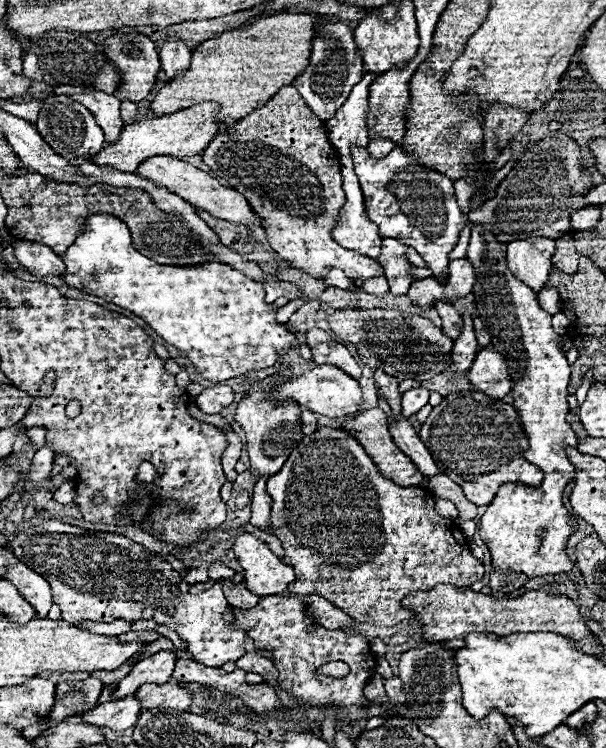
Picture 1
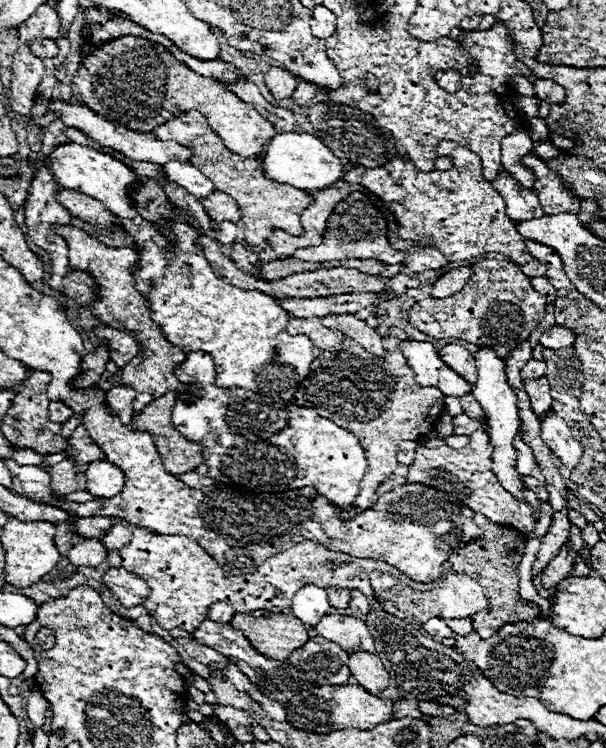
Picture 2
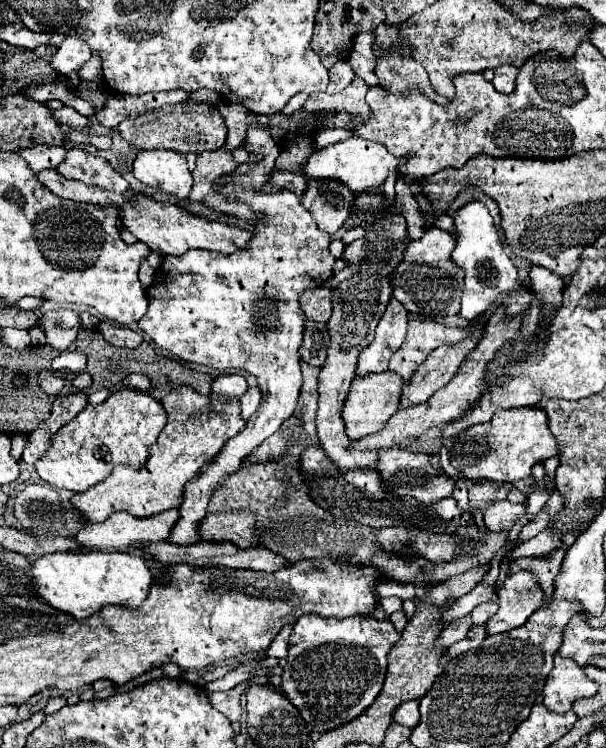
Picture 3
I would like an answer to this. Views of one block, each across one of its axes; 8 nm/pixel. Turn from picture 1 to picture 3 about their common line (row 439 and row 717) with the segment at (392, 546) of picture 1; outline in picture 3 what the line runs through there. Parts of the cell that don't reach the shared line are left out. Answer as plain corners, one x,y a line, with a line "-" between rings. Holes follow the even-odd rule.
306,614
306,616
300,616
294,624
294,630
290,634
290,642
288,642
288,664
284,668
284,674
282,674
282,690
286,692
288,700
300,710
302,718
306,720
306,724
312,726
312,730
320,730
320,732
328,732
336,726
342,726
350,720
354,720
356,716
360,716
372,702
374,698
378,696
378,692
382,690
382,684
384,684
384,676
386,676
386,656
390,652
390,648
398,642
400,638
400,632
392,626
390,620
376,620
374,616
362,616
362,614
356,614
356,616
348,616
348,618
324,618
324,616
316,616
316,614

